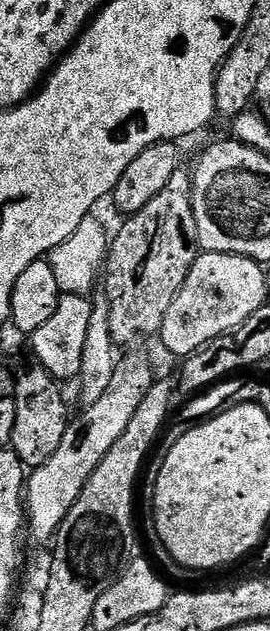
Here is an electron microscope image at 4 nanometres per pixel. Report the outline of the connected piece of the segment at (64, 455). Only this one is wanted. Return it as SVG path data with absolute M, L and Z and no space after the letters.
M131 354L128 358L126 355L120 361L117 372L113 372L113 381L110 382L109 389L101 396L101 400L97 400L97 404L87 406L84 409L83 419L80 422L72 421L68 425L57 452L53 452L53 456L49 456L49 460L45 460L45 464L36 466L30 471L25 482L25 522L29 527L29 538L31 534L31 538L35 542L50 543L59 533L59 525L63 523L65 516L69 516L73 504L77 504L77 500L81 496L81 488L85 488L89 476L93 476L97 464L101 464L101 460L105 460L105 452L109 452L109 448L113 448L113 444L117 444L117 440L121 440L125 428L129 428L129 420L133 420L137 408L141 405L141 400L145 400L149 388L154 386L156 381L157 375L151 371L149 359L142 358L139 354Z

